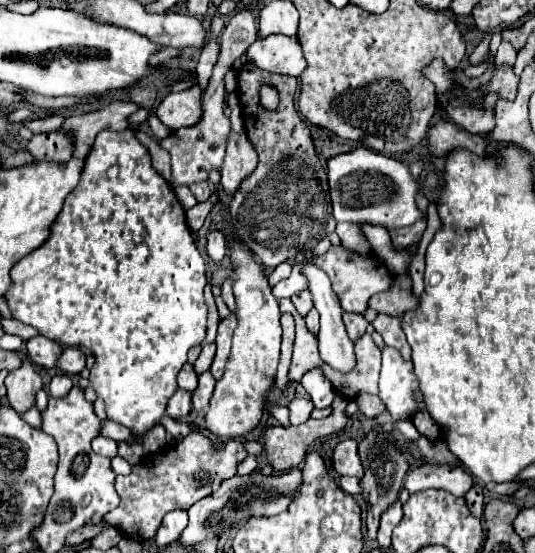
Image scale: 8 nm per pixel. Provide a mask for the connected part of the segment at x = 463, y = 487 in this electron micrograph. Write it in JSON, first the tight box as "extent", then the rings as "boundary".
{"extent":[404,464,474,496],"boundary":[[[420,464],[408,472],[404,486],[410,494],[426,488],[436,488],[448,490],[454,496],[464,496],[474,486],[474,480],[462,466]]]}

